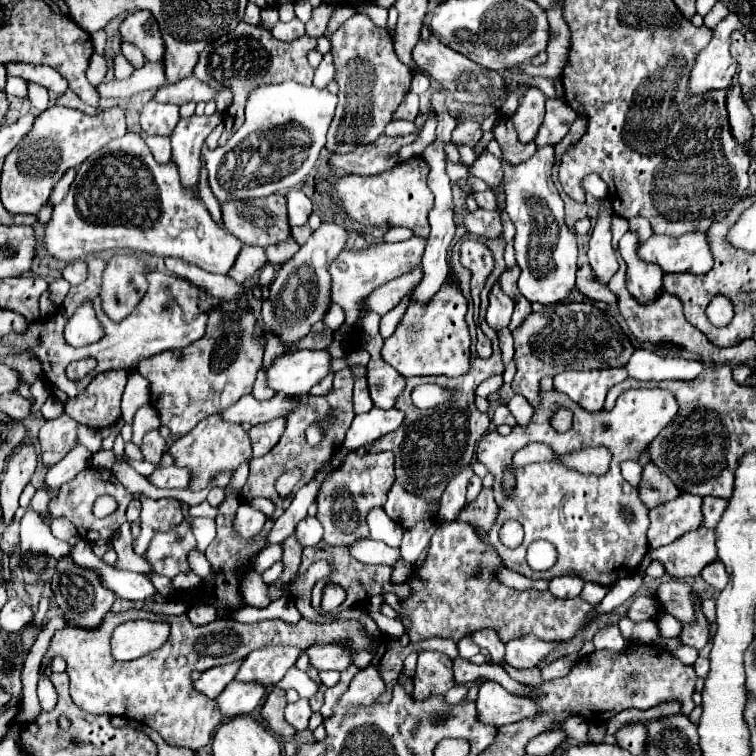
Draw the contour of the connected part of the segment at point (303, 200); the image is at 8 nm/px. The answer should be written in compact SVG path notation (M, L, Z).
M290 189L286 195L288 199L288 219L290 225L304 225L308 221L308 215L312 213L312 203L310 199L300 191L300 189Z

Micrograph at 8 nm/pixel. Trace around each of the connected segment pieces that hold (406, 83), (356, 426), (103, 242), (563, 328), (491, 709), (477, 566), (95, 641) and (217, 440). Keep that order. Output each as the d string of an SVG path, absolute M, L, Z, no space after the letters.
M352 15L338 31L330 35L330 41L330 53L336 65L336 83L340 87L340 103L328 129L326 151L350 153L356 147L376 141L384 133L384 127L392 121L392 113L408 93L412 77L408 75L404 63L396 59L388 31L376 27L366 15Z
M374 407L368 413L354 417L342 445L350 451L356 451L358 447L364 447L364 445L376 441L380 435L396 431L402 423L404 423L402 411L398 411L398 409L380 411Z
M134 131L126 133L120 139L114 139L78 167L68 195L60 205L54 207L44 239L48 253L66 263L104 249L138 249L160 257L180 257L208 273L220 275L226 275L234 267L236 257L242 249L242 241L228 233L220 223L216 223L208 215L206 207L198 199L194 199L190 191L184 191L180 187L176 165L172 161L168 165L156 163L142 135Z
M590 303L544 307L540 313L530 313L512 335L516 349L516 377L512 381L512 389L524 395L532 407L538 407L542 401L540 381L544 377L554 377L562 371L624 367L634 353L634 345L618 321Z
M486 681L480 687L476 707L478 707L480 721L494 723L496 727L516 723L522 719L536 719L536 715L540 715L542 711L542 707L532 699L510 695L496 681Z
M462 521L442 523L436 529L436 533L432 535L424 565L416 571L420 575L420 579L424 579L424 591L420 591L420 581L416 579L416 595L412 595L412 599L404 601L404 615L412 617L410 641L418 643L418 641L424 641L430 637L460 641L466 633L476 631L476 629L486 629L486 627L494 629L502 643L508 643L512 639L526 637L526 635L536 635L542 641L556 641L556 639L568 641L578 633L580 623L584 621L586 613L594 609L594 605L584 603L580 597L558 599L552 593L540 593L536 589L528 589L528 591L508 589L496 577L498 567L504 567L500 555L486 539L482 539L476 533L476 529L470 523L462 523Z
M124 611L124 613L108 613L108 619L104 619L104 627L100 627L100 631L80 631L80 627L64 627L60 631L56 631L52 635L50 647L46 651L46 655L52 657L62 657L68 667L66 673L70 677L70 695L74 699L74 703L78 707L82 707L88 713L94 715L120 715L126 717L130 721L140 721L148 727L152 727L154 731L160 733L160 737L168 743L168 745L176 745L176 747L188 747L188 749L200 749L204 747L210 737L212 731L224 721L224 717L220 715L220 711L216 709L214 699L208 699L206 695L200 695L192 689L192 685L188 685L192 679L192 671L204 671L216 665L224 665L224 663L232 663L236 659L246 657L248 653L252 653L258 647L264 645L298 645L302 649L308 649L312 643L330 643L330 641L338 641L338 639L350 639L356 647L368 647L370 645L370 637L360 629L358 623L354 621L334 621L334 623L310 623L306 619L302 619L300 623L286 623L280 619L270 619L270 621L260 621L260 623L234 623L234 621L214 621L208 623L204 627L192 627L192 623L188 621L186 615L156 615L158 619L164 619L172 625L170 637L168 641L162 645L162 649L156 649L154 653L148 653L140 659L134 661L116 661L110 655L110 635L114 631L114 627L118 627L120 623L128 621L128 619L148 619L152 617L152 613L148 611Z
M212 415L204 419L204 423L196 425L188 435L182 435L168 453L174 457L174 465L186 467L190 471L190 491L200 491L206 483L224 469L238 469L244 461L252 457L252 447L248 433L238 423L226 423L220 415Z

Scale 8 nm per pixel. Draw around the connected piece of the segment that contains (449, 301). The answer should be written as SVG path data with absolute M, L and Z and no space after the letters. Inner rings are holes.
M446 279L440 291L428 301L410 301L394 335L384 341L382 359L390 363L402 377L414 375L446 375L460 377L470 369L470 335L464 321L468 301L462 297L456 279Z

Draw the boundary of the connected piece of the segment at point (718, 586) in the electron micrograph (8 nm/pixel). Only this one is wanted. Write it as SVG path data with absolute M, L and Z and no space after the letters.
M720 561L710 563L708 567L704 567L704 571L702 571L702 579L704 579L710 587L714 587L716 591L722 591L722 589L726 587L726 583L728 583L726 569L724 569L724 565L722 565Z

